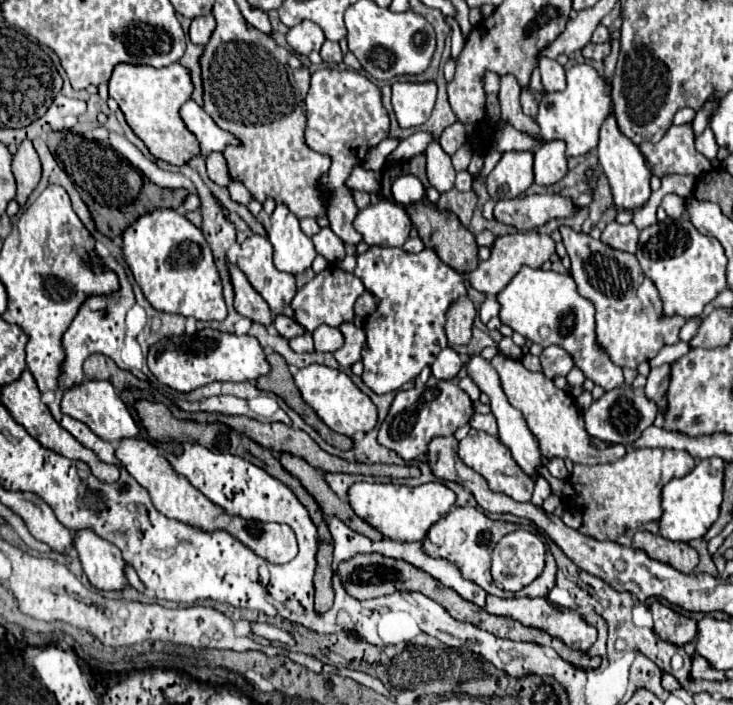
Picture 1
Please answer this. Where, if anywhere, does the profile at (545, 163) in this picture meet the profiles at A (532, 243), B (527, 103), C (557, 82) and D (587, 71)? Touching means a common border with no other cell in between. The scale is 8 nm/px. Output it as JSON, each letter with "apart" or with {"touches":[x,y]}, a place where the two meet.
{"A":"apart","B":"apart","C":"apart","D":{"touches":[558,140]}}

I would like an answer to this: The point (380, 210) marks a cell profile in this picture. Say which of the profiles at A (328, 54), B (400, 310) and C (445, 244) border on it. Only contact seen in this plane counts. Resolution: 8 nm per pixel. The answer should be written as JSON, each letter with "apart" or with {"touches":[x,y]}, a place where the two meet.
{"A":"apart","B":{"touches":[385,246]},"C":{"touches":[410,217]}}

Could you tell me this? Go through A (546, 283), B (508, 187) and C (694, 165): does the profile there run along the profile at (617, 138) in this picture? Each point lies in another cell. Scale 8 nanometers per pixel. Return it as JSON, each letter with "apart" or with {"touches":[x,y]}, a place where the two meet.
{"A":"apart","B":"apart","C":{"touches":[644,159]}}

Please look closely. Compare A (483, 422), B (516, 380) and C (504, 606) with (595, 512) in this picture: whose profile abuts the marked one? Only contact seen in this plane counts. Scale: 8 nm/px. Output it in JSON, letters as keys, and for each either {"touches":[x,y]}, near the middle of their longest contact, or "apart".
{"A":"apart","B":{"touches":[602,463]},"C":"apart"}

